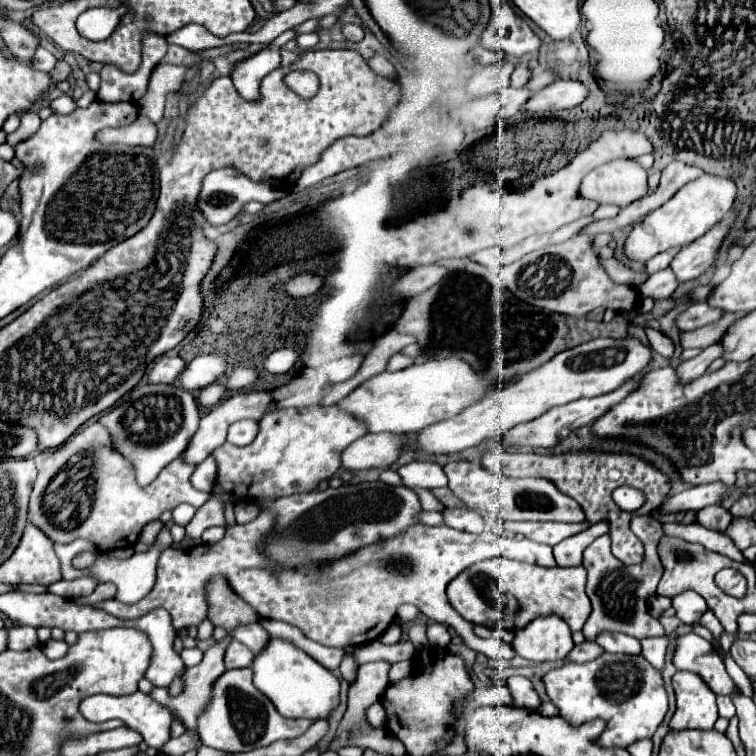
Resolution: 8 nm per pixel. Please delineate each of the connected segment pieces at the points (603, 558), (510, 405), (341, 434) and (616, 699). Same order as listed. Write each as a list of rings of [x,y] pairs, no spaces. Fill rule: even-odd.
[[[634,516],[630,522],[630,528],[637,538],[641,538],[645,546],[645,558],[637,566],[625,566],[621,560],[617,560],[611,554],[611,540],[609,536],[597,538],[585,552],[583,552],[583,566],[587,570],[587,594],[593,604],[593,612],[583,626],[585,640],[595,642],[597,634],[603,632],[623,632],[629,636],[635,636],[637,640],[649,638],[649,636],[663,636],[665,630],[649,614],[649,598],[655,596],[657,584],[663,574],[663,564],[657,554],[659,540],[663,538],[663,524],[655,520],[653,516]]]
[[[631,336],[589,340],[583,346],[575,346],[557,354],[545,366],[523,374],[515,386],[509,386],[507,390],[501,390],[493,396],[485,396],[477,404],[465,408],[455,418],[423,428],[417,438],[417,450],[425,454],[451,454],[471,446],[479,446],[489,438],[505,436],[513,426],[521,422],[539,418],[541,414],[545,414],[545,410],[551,410],[553,406],[563,406],[579,398],[593,398],[613,392],[627,380],[643,374],[651,360],[651,348]]]
[[[339,406],[281,408],[269,412],[259,420],[257,438],[249,446],[239,448],[225,442],[213,452],[219,466],[219,484],[225,492],[241,498],[281,498],[317,490],[319,480],[329,480],[341,468],[341,452],[365,434],[365,422],[341,412]]]
[[[605,652],[601,658],[587,664],[563,664],[561,668],[551,670],[543,682],[551,702],[571,726],[581,726],[595,718],[607,722],[597,740],[599,746],[605,748],[627,748],[635,740],[651,738],[669,708],[663,678],[643,656]]]

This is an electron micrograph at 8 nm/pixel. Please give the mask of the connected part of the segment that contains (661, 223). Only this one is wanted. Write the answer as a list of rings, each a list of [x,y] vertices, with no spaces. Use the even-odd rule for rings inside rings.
[[[703,174],[701,178],[685,184],[669,202],[665,202],[661,208],[647,214],[631,230],[625,242],[625,256],[631,258],[631,262],[647,262],[663,250],[691,244],[693,240],[701,238],[705,232],[709,232],[717,222],[723,220],[723,216],[733,206],[735,194],[737,194],[735,182],[723,176]]]

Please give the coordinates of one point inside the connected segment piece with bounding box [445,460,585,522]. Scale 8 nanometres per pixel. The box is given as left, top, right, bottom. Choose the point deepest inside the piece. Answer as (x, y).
(510, 498)

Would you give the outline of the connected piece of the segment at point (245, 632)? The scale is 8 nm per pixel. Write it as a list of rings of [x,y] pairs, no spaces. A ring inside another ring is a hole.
[[[255,622],[255,624],[245,624],[245,626],[235,628],[231,632],[231,638],[239,640],[241,644],[249,646],[255,654],[259,654],[265,648],[265,644],[269,642],[269,632],[259,622]]]

